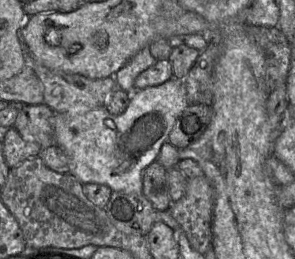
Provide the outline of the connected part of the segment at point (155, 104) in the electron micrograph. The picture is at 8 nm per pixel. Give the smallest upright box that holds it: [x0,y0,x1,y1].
[54,79,188,194]

